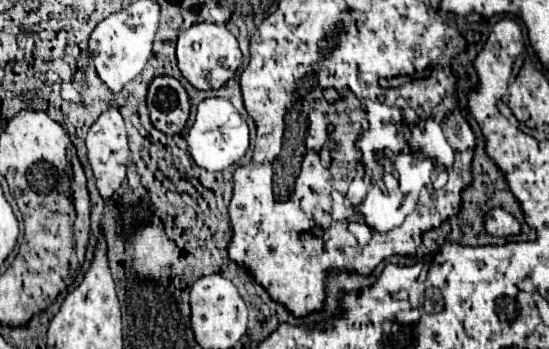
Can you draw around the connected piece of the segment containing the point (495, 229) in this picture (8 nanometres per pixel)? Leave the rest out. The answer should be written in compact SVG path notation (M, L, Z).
M491 209L489 213L485 213L485 231L495 237L507 237L521 233L521 225L511 213L503 209Z

